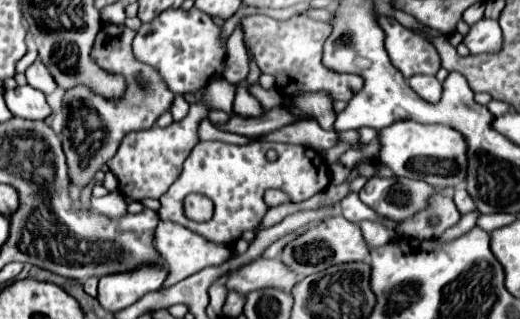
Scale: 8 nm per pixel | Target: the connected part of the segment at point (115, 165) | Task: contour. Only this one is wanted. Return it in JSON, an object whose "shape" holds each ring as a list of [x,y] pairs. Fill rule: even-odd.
{"shape":[[[225,79],[213,81],[205,89],[203,99],[191,105],[189,115],[183,121],[171,123],[165,129],[155,125],[147,131],[133,131],[133,133],[125,135],[119,151],[109,161],[109,169],[119,179],[119,191],[133,201],[143,201],[147,197],[159,199],[173,185],[173,181],[181,175],[183,161],[189,157],[189,151],[199,143],[197,131],[199,131],[201,121],[209,117],[211,109],[219,109],[219,111],[225,111],[227,115],[233,115],[233,97],[235,97],[235,93],[233,93],[233,85],[229,81],[225,81]]]}

